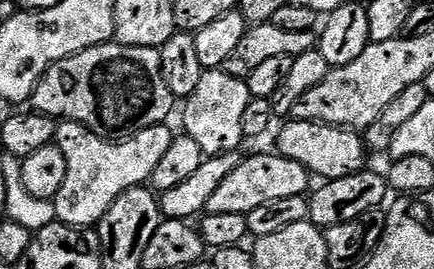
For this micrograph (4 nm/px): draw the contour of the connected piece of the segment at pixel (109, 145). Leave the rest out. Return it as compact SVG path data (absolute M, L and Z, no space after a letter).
M60 121L56 127L55 144L66 155L66 183L62 183L62 191L58 191L54 208L56 221L62 225L72 225L76 229L87 229L99 226L100 220L114 207L114 199L118 195L126 195L126 191L147 186L151 182L158 163L166 156L174 136L171 124L165 123L146 127L146 131L138 131L127 139L109 139L99 137L87 125L79 125L77 121Z

